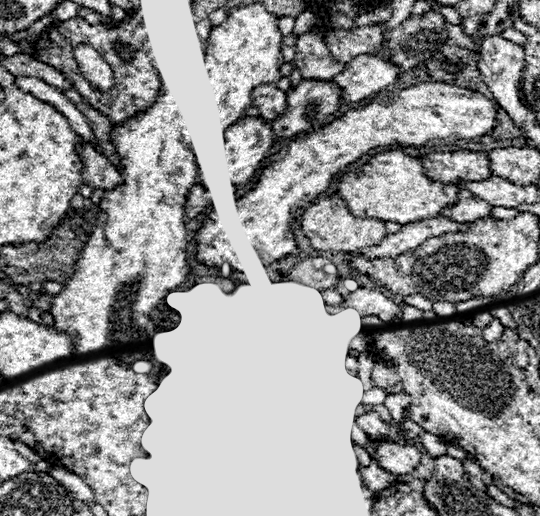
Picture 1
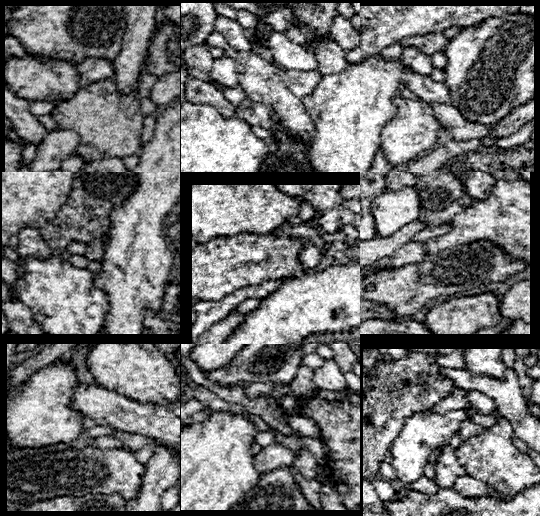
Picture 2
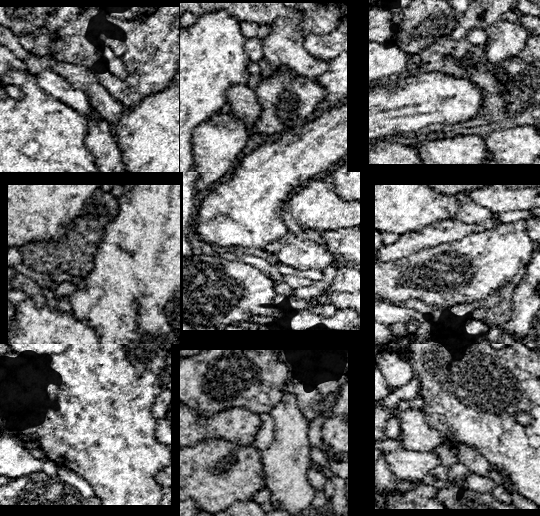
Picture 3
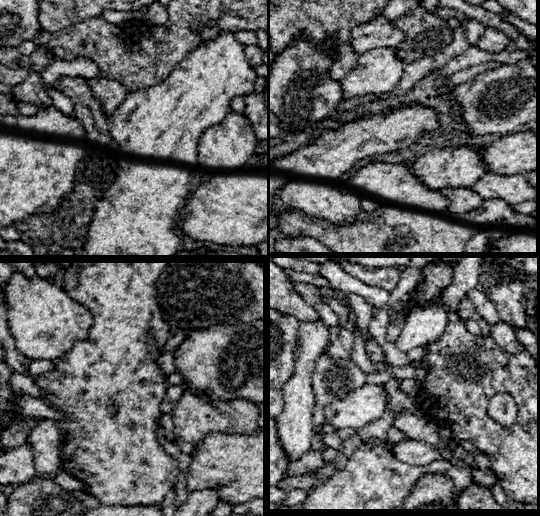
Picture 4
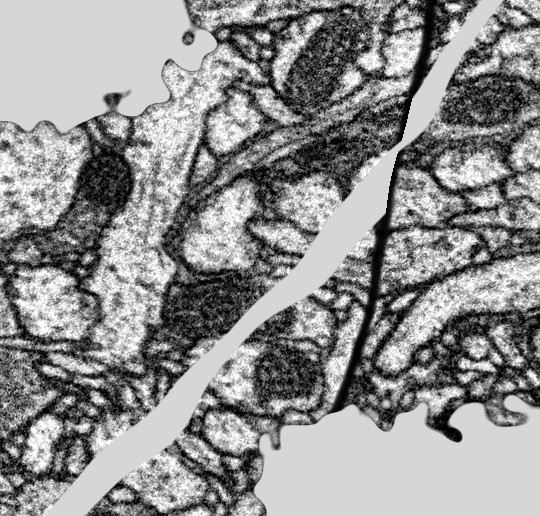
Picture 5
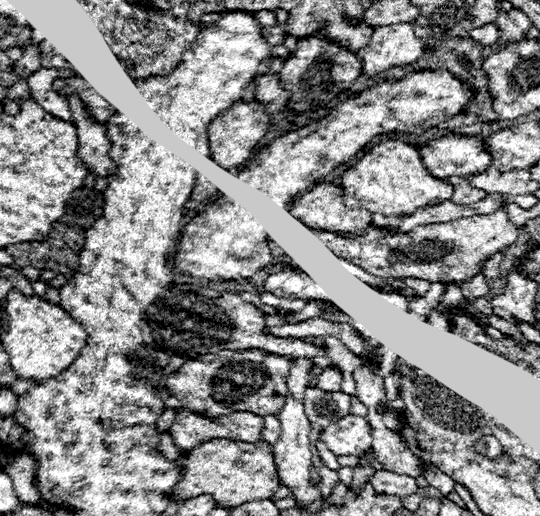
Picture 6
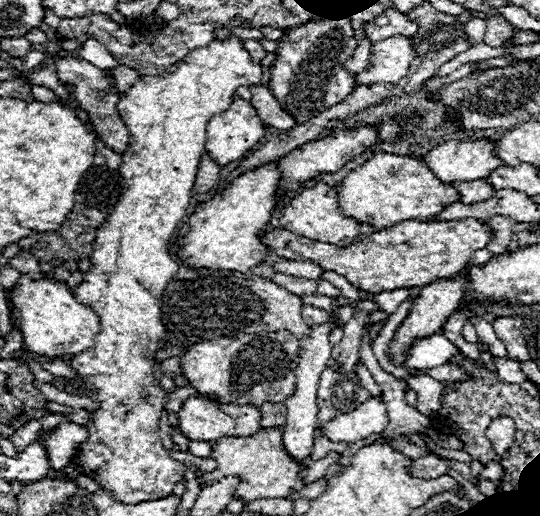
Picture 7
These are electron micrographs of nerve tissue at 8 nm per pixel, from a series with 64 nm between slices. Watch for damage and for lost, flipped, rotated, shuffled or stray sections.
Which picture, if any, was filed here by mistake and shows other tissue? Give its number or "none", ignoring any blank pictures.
none

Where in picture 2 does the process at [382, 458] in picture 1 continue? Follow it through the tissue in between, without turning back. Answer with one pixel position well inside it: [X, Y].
[270, 458]

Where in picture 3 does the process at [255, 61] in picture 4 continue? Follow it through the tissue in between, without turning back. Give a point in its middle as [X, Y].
[253, 47]

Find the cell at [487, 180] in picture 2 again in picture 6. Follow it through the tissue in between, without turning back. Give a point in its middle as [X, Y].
[513, 25]

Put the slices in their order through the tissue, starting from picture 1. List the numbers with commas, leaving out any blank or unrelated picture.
1, 3, 6, 4, 7, 5, 2

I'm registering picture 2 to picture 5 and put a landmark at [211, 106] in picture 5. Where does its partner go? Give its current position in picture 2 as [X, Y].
[386, 118]

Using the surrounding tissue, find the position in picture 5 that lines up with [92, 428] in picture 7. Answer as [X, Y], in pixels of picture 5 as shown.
[88, 420]

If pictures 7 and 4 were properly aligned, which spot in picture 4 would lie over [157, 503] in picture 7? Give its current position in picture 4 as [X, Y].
[150, 504]

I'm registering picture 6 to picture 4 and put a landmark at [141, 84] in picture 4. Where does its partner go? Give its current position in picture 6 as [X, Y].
[152, 68]

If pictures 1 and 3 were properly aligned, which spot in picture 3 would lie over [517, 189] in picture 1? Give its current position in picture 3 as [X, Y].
[510, 195]

